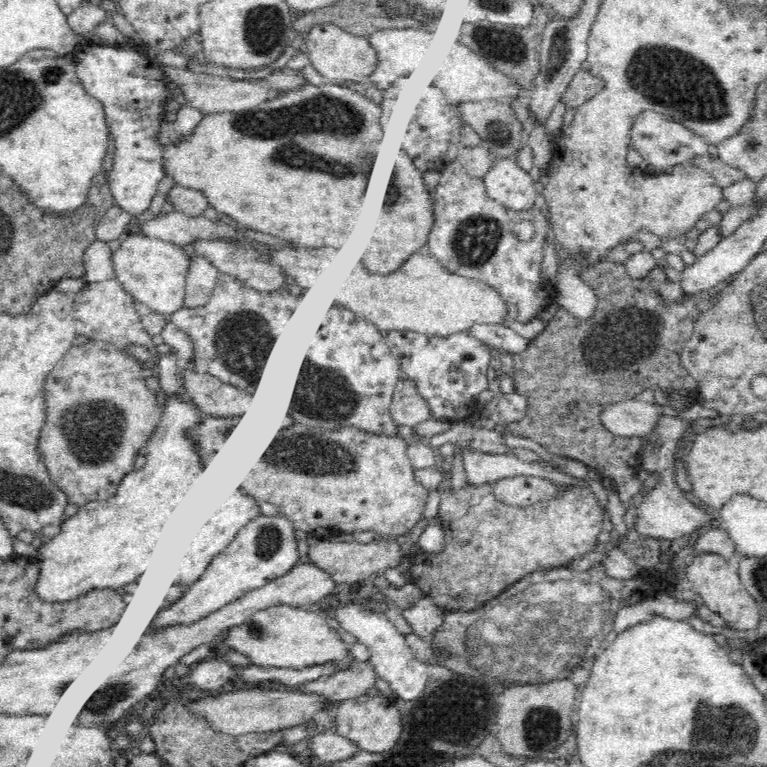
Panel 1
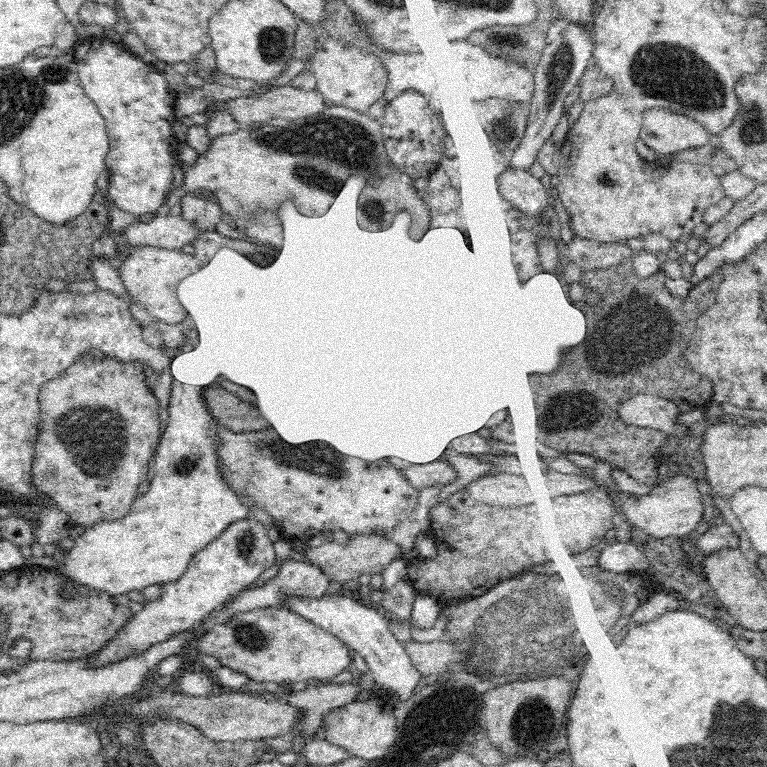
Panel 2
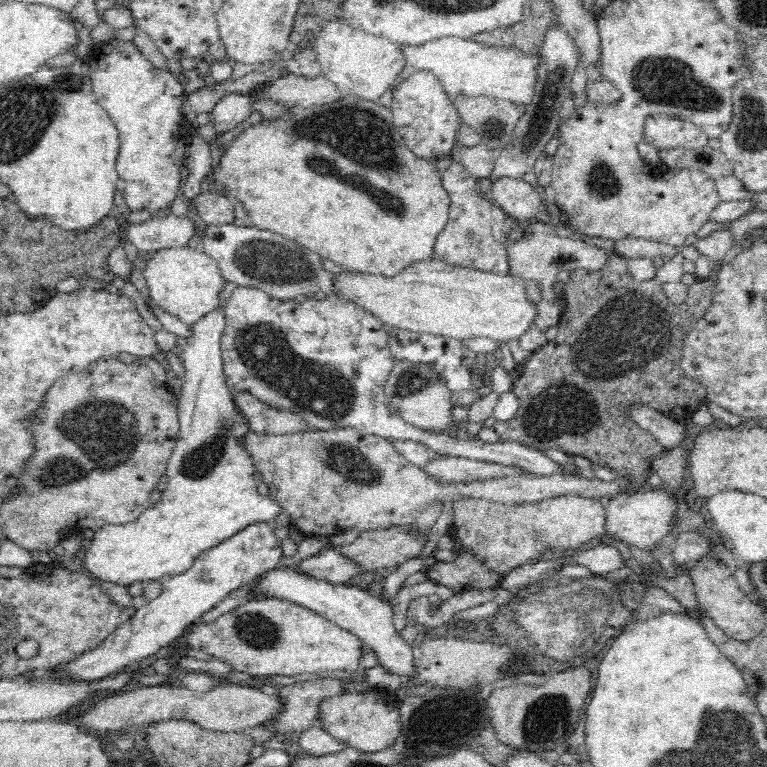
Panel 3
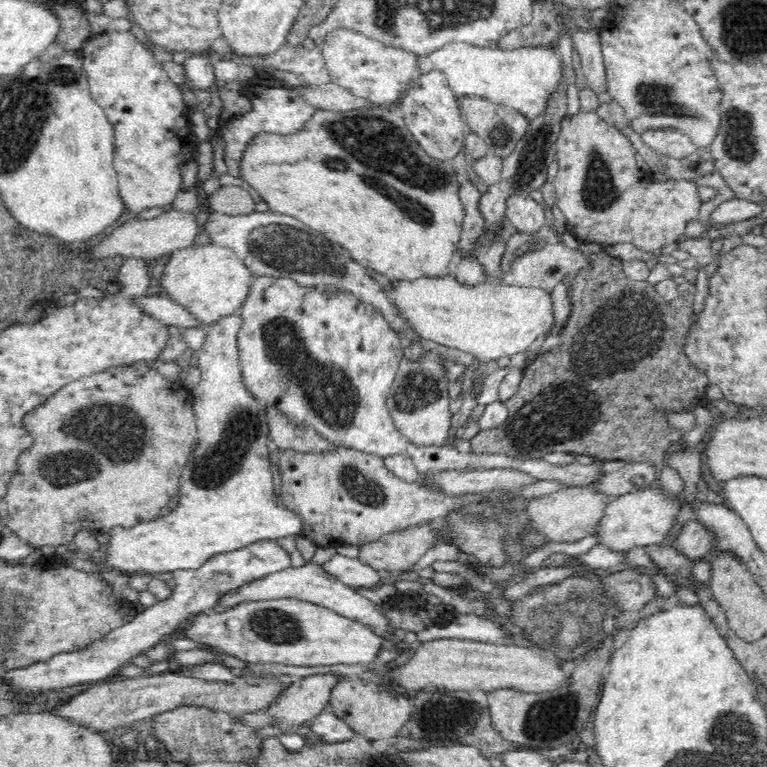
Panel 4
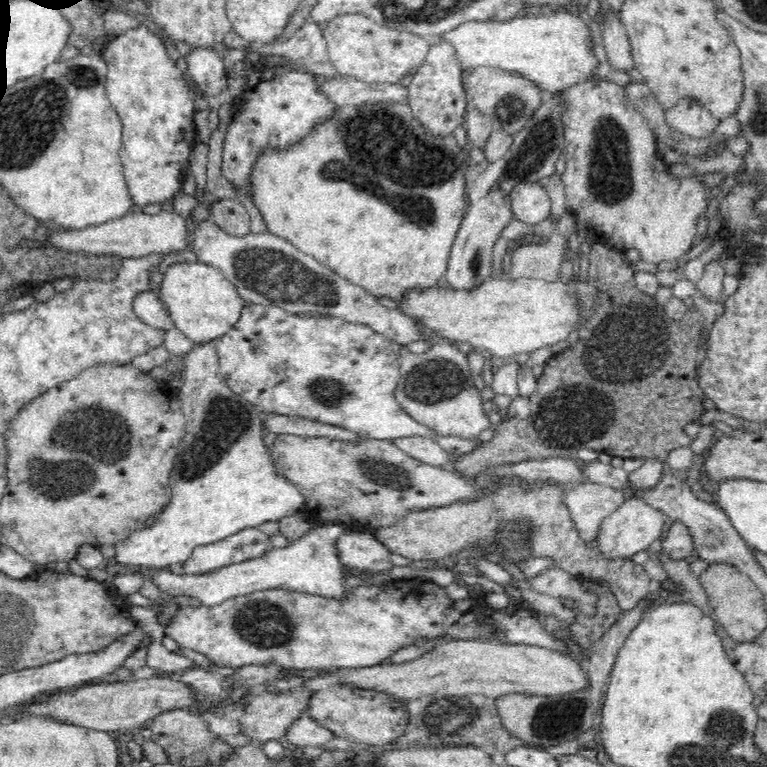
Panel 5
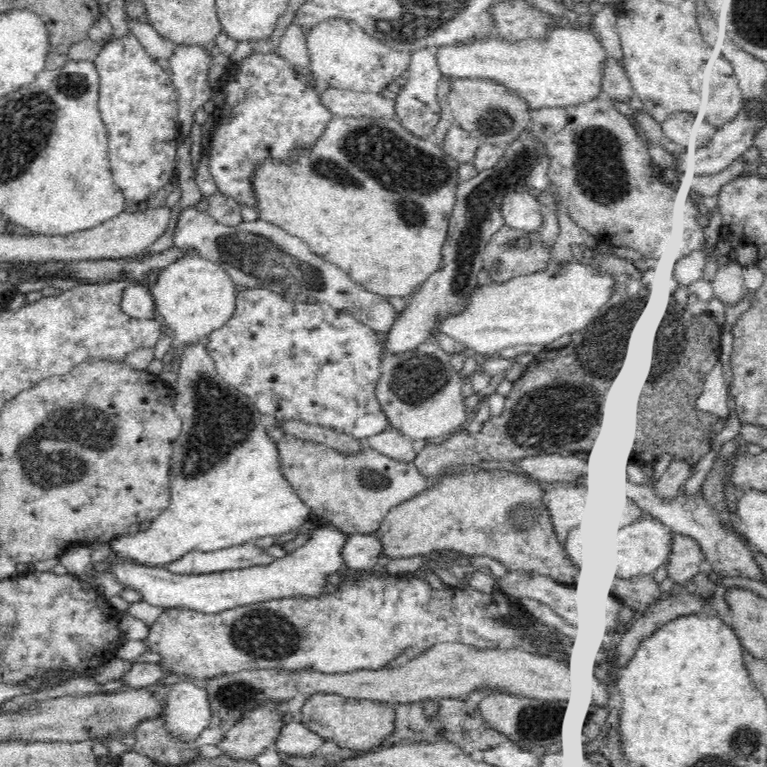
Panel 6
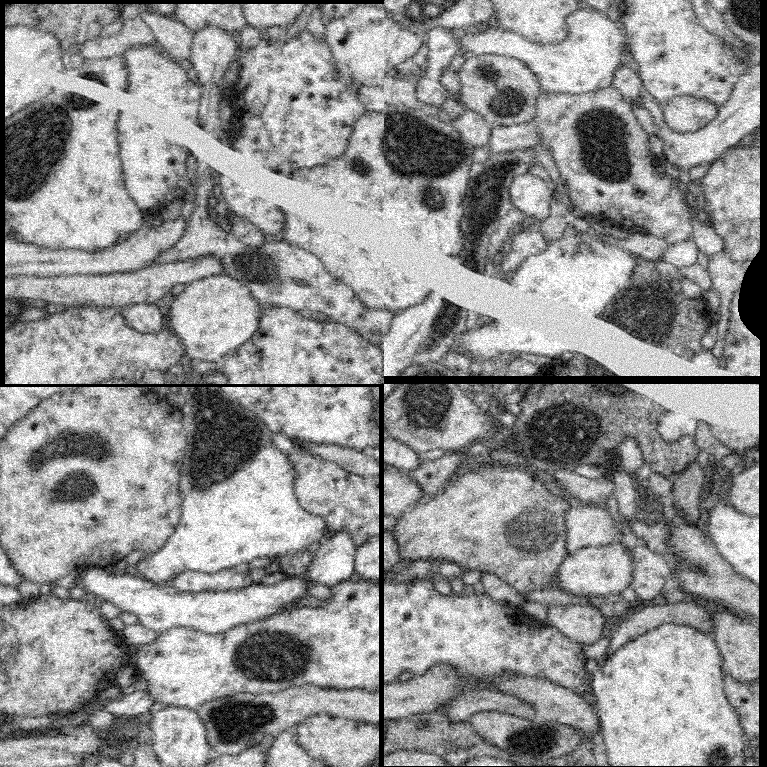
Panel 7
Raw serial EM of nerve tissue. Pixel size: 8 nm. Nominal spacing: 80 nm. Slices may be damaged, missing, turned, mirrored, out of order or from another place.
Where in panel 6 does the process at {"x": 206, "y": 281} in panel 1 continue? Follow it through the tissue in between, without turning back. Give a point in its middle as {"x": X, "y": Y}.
{"x": 227, "y": 489}

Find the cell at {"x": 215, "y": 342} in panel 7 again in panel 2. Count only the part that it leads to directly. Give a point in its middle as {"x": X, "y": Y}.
{"x": 163, "y": 280}

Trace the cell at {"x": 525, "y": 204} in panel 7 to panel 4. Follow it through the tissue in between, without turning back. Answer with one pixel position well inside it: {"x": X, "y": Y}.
{"x": 524, "y": 212}

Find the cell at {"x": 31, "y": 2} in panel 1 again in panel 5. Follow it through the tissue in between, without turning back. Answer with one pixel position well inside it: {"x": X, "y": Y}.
{"x": 25, "y": 34}

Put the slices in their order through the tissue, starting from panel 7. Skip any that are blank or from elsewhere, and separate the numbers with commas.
7, 6, 5, 4, 3, 2, 1

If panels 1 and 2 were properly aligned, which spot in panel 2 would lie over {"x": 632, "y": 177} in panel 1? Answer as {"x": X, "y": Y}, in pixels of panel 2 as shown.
{"x": 633, "y": 171}

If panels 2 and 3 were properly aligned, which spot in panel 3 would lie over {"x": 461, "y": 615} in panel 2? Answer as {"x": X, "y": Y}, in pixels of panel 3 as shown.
{"x": 469, "y": 614}

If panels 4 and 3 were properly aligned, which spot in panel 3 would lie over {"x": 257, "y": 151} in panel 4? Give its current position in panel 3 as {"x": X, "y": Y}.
{"x": 251, "y": 156}

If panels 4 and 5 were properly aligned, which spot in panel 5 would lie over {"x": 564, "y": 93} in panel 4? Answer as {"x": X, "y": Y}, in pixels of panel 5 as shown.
{"x": 576, "y": 63}

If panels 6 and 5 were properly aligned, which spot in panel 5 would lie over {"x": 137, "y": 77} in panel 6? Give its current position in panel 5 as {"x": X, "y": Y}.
{"x": 152, "y": 71}

